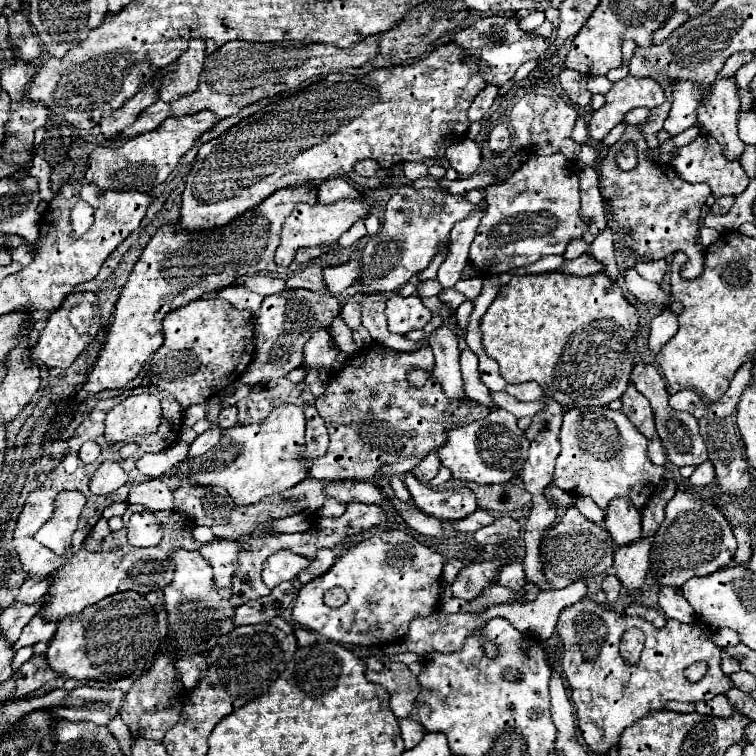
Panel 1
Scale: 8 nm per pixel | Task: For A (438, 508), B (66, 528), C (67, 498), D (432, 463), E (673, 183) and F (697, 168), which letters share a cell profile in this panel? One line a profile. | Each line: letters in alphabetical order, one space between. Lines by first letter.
A
B C
D
E
F

